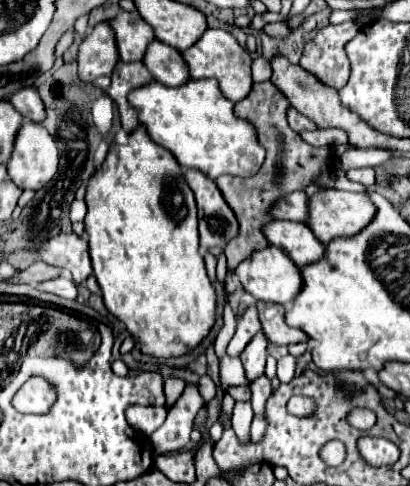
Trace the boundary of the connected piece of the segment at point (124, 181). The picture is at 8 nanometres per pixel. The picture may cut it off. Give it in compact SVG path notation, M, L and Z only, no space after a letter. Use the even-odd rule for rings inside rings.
M138 127L134 133L130 133L128 137L128 145L112 145L102 169L92 177L88 191L86 191L86 203L88 203L88 213L86 213L86 233L90 237L90 259L92 259L92 267L94 267L94 277L102 289L102 299L106 309L126 325L128 333L138 339L140 343L140 351L144 355L152 355L158 359L170 359L170 357L182 357L188 351L196 349L212 331L214 323L216 323L216 289L210 281L210 277L206 275L206 267L204 267L204 257L198 253L198 219L196 219L196 203L194 203L194 193L188 187L188 183L184 181L184 173L178 165L178 161L170 155L170 151L166 151L164 147L158 147L146 133L144 127Z

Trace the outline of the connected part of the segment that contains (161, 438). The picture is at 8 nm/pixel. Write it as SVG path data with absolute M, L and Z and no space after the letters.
M186 385L182 397L167 411L163 425L152 434L154 455L176 452L186 446L194 429L194 419L204 407L196 385Z

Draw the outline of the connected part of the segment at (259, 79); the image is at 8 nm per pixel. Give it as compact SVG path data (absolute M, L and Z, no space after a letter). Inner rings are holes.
M264 57L254 59L254 63L252 63L252 81L254 83L264 83L264 81L270 79L270 75L272 75L270 63Z

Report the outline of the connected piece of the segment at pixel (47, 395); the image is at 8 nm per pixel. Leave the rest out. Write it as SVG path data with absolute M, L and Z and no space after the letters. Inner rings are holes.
M34 377L16 393L12 405L22 413L46 413L54 401L56 393L52 385L40 377Z

